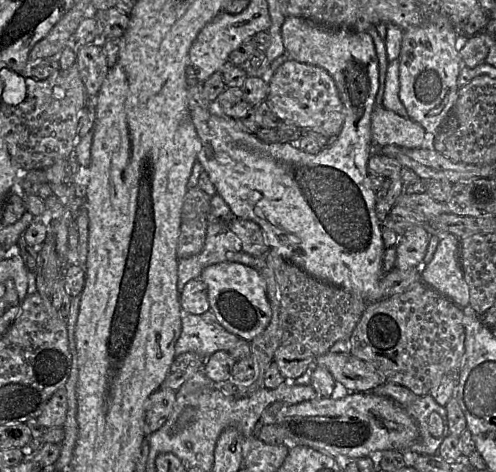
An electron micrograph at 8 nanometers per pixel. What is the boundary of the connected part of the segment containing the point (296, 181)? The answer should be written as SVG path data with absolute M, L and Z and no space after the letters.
M295 16L285 18L282 39L292 60L321 67L333 78L344 113L341 131L334 142L312 155L299 149L297 144L263 143L241 128L238 121L212 113L192 118L201 143L197 161L233 214L254 221L262 228L271 249L316 279L355 293L368 304L379 301L383 298L379 281L385 275L383 257L386 247L382 239L382 225L375 212L376 191L371 188L368 177L368 160L373 154L371 114L379 88L375 45L367 32L332 29Z

